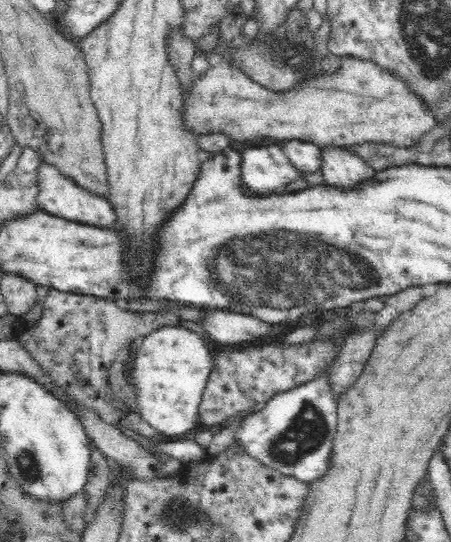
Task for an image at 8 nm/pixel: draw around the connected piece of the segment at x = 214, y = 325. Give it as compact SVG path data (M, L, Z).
M220 309L206 310L205 318L200 324L213 341L223 345L237 345L237 343L243 343L243 341L251 341L251 339L263 337L263 335L269 335L269 331L271 331L271 323L261 321L250 315Z

